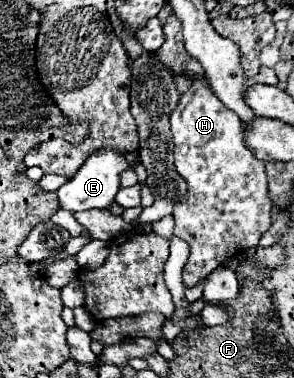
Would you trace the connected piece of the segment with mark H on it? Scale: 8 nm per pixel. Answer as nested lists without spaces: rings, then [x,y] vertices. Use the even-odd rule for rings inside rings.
[[[195,80],[191,88],[181,96],[177,110],[171,114],[171,132],[175,142],[175,168],[187,182],[185,198],[177,202],[173,208],[173,218],[175,218],[173,236],[189,244],[191,254],[189,262],[183,268],[183,284],[185,288],[193,288],[201,280],[205,280],[215,268],[223,266],[225,260],[237,256],[235,252],[259,246],[261,236],[273,224],[271,220],[273,204],[267,194],[265,164],[259,158],[255,158],[251,150],[243,146],[243,134],[245,134],[243,122],[213,94],[213,90],[203,80]]]

